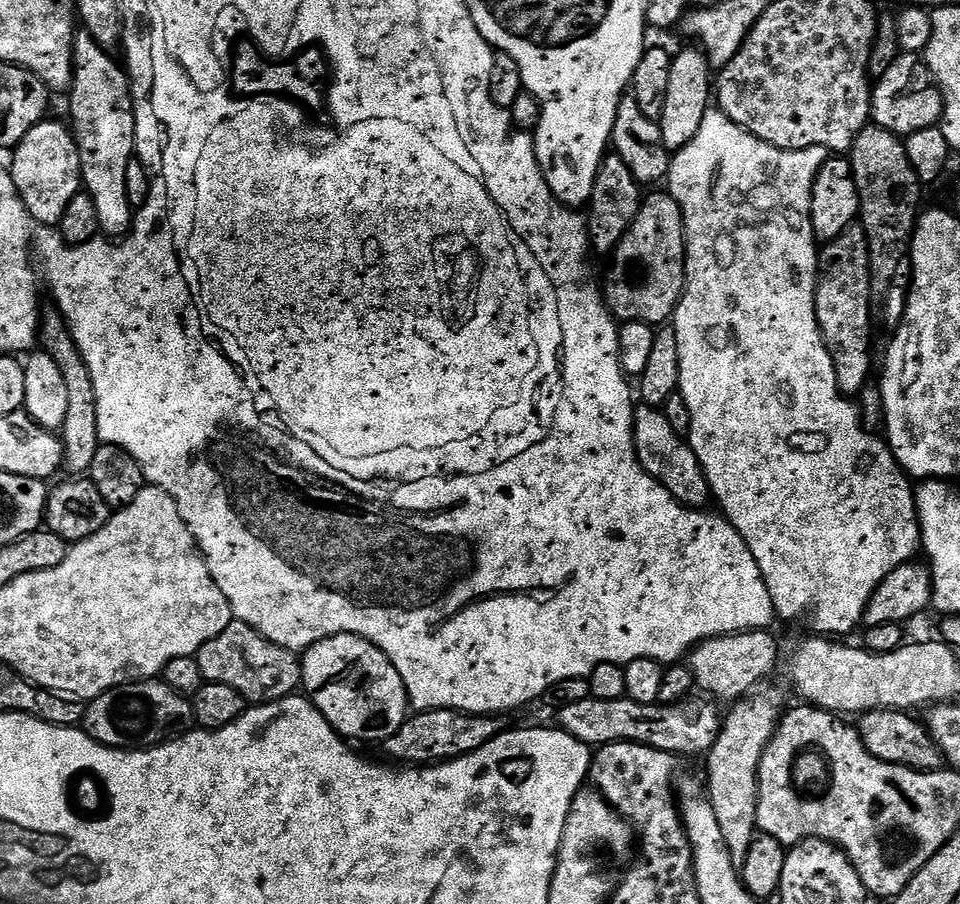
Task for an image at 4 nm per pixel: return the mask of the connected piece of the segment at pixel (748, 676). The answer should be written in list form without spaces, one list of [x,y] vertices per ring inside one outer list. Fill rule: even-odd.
[[[768,630],[735,632],[733,636],[716,636],[713,640],[703,640],[697,644],[690,653],[690,667],[696,679],[696,688],[716,702],[743,700],[757,686],[763,685],[767,681],[764,679],[776,668],[780,648],[772,634]]]

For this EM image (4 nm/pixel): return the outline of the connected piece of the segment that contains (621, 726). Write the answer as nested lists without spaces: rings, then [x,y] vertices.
[[[591,698],[573,705],[566,705],[559,709],[559,727],[569,732],[574,738],[578,738],[589,746],[603,746],[606,744],[645,744],[651,748],[657,748],[663,752],[670,752],[677,758],[684,756],[703,757],[714,746],[716,736],[720,732],[722,723],[722,712],[719,712],[717,705],[711,699],[700,698],[696,700],[689,698],[680,700],[676,704],[639,704],[630,699],[615,700],[614,702],[602,702]]]

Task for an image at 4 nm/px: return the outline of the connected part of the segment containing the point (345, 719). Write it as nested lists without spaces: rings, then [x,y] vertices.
[[[354,634],[327,636],[310,646],[302,656],[302,688],[313,706],[330,722],[330,726],[349,741],[377,740],[383,742],[402,726],[410,715],[408,691],[402,682],[402,674],[394,670],[390,658],[378,650],[366,638]]]

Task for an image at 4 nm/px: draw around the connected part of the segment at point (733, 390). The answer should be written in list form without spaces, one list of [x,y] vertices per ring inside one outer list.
[[[709,107],[706,118],[702,118],[702,127],[698,130],[698,134],[694,134],[692,141],[671,157],[668,166],[668,175],[666,177],[666,188],[671,196],[676,199],[678,206],[684,215],[684,234],[686,237],[686,255],[684,258],[684,292],[680,296],[680,305],[676,307],[674,313],[674,327],[676,329],[676,337],[678,338],[678,366],[680,367],[680,386],[678,389],[679,395],[683,396],[686,406],[690,410],[690,430],[686,437],[687,444],[692,448],[694,454],[697,455],[698,462],[701,463],[701,468],[705,472],[711,488],[711,495],[714,497],[715,503],[720,503],[722,515],[724,519],[736,527],[738,534],[742,534],[742,538],[750,546],[750,554],[754,554],[754,562],[758,562],[758,570],[762,570],[762,578],[766,582],[766,590],[770,590],[770,602],[774,602],[774,610],[777,617],[784,620],[800,620],[803,616],[808,616],[808,620],[817,628],[817,633],[827,634],[832,638],[844,638],[847,632],[852,632],[856,627],[861,627],[864,619],[864,611],[870,602],[870,598],[874,594],[874,590],[878,590],[878,586],[892,573],[895,568],[900,568],[903,564],[909,563],[913,559],[912,555],[915,552],[921,551],[922,545],[920,542],[920,519],[916,513],[916,488],[913,481],[909,479],[903,468],[896,463],[892,456],[892,450],[888,447],[883,439],[880,440],[876,436],[871,436],[864,429],[864,420],[860,417],[860,412],[851,404],[849,397],[840,391],[838,386],[838,378],[834,374],[834,362],[830,358],[828,348],[824,344],[824,339],[820,333],[818,326],[818,318],[816,317],[816,277],[818,275],[818,241],[814,233],[812,233],[812,187],[816,181],[816,176],[820,173],[820,167],[824,165],[830,158],[830,153],[827,148],[822,146],[810,146],[802,150],[782,150],[770,146],[766,142],[762,142],[758,138],[754,138],[754,134],[750,134],[746,130],[742,130],[734,122],[730,122],[730,118],[726,118],[726,114],[720,111],[719,107]]]

